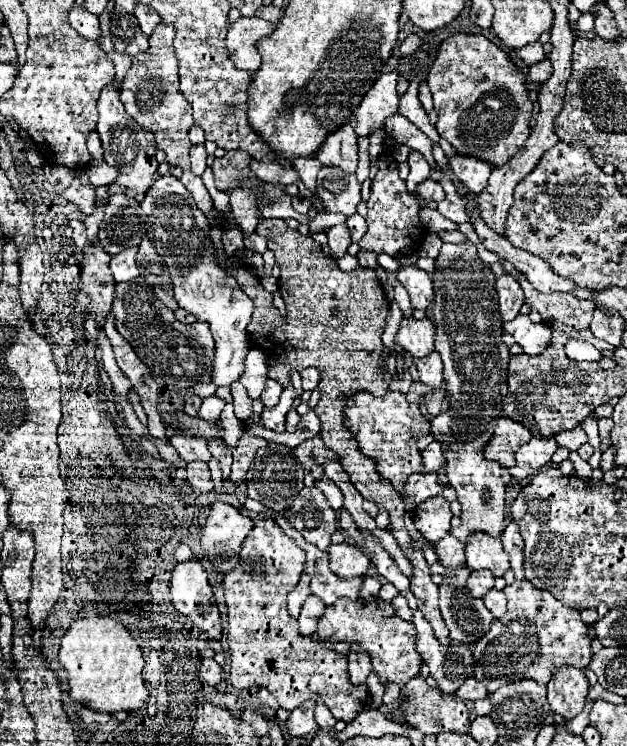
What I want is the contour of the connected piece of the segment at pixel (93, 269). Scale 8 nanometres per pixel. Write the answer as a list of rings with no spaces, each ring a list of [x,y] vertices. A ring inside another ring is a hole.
[[[94,241],[86,247],[82,261],[82,285],[86,295],[90,295],[92,299],[92,305],[89,305],[88,309],[98,331],[103,329],[114,299],[114,277],[110,275],[108,267],[110,259],[112,257],[106,255],[106,251],[102,251],[102,245]]]

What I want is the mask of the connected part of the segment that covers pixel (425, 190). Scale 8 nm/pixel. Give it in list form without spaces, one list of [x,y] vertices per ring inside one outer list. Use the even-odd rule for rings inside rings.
[[[426,179],[426,181],[422,181],[418,187],[416,187],[416,193],[424,199],[424,201],[428,201],[428,203],[440,203],[442,199],[444,199],[444,189],[442,189],[442,185],[438,183],[438,181],[432,181],[432,179]]]

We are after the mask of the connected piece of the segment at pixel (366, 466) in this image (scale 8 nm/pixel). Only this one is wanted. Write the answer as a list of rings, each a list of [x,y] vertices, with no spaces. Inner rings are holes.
[[[260,221],[256,231],[262,237],[268,237],[268,249],[274,251],[276,263],[282,269],[278,287],[286,303],[286,319],[272,305],[272,295],[262,287],[258,275],[252,273],[252,267],[244,265],[240,269],[230,269],[230,275],[238,279],[240,289],[254,301],[254,315],[248,325],[250,343],[252,347],[264,349],[268,357],[272,355],[276,359],[270,365],[268,375],[282,387],[290,385],[292,371],[302,371],[306,367],[316,367],[320,371],[320,401],[316,405],[316,413],[322,425],[320,437],[324,439],[326,447],[330,447],[338,455],[344,471],[350,475],[350,481],[354,483],[358,493],[364,499],[374,501],[380,509],[388,513],[388,531],[394,535],[398,545],[404,549],[404,555],[414,565],[414,575],[410,577],[410,591],[418,599],[418,609],[434,627],[434,633],[440,639],[440,643],[448,645],[448,629],[438,611],[438,585],[432,583],[428,563],[424,561],[422,551],[414,547],[412,537],[408,535],[408,529],[404,525],[406,511],[402,497],[390,483],[382,481],[382,477],[376,473],[374,461],[358,451],[356,439],[342,425],[342,407],[346,407],[348,393],[354,395],[354,391],[360,389],[370,391],[372,395],[388,393],[386,381],[382,379],[378,367],[380,353],[384,349],[382,333],[386,327],[386,315],[390,307],[382,283],[376,277],[374,269],[356,267],[354,271],[344,273],[338,267],[336,259],[326,257],[322,253],[322,247],[310,235],[302,235],[296,229],[290,229],[284,221]]]

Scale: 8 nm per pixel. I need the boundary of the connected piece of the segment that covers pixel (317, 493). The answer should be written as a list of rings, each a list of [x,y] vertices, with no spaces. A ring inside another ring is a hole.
[[[304,487],[294,499],[286,519],[318,549],[330,547],[330,533],[338,529],[338,515],[328,505],[324,493],[316,487]]]

